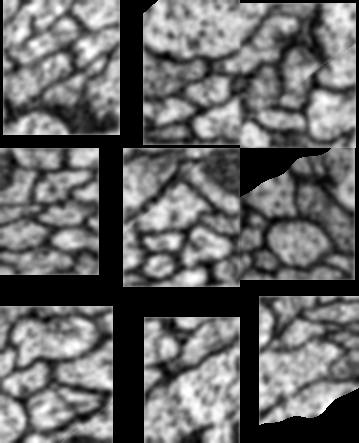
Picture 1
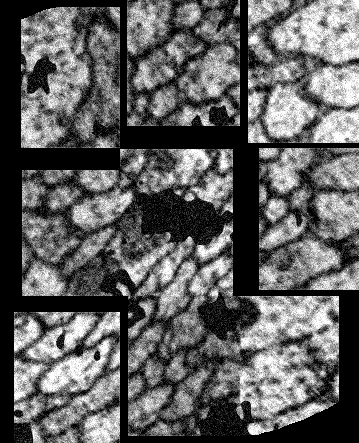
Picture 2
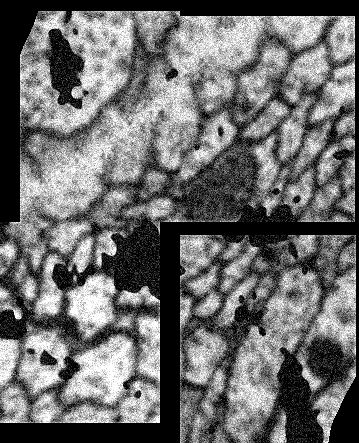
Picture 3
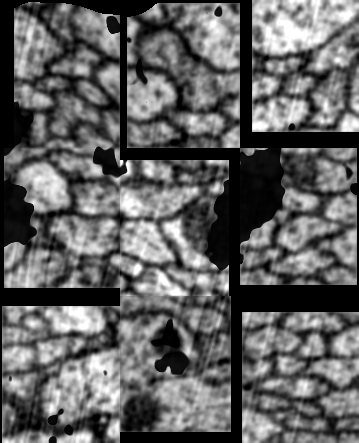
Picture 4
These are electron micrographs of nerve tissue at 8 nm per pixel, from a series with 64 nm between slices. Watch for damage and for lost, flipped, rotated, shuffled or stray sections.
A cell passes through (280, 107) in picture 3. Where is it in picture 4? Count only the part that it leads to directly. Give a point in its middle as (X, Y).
(298, 201)

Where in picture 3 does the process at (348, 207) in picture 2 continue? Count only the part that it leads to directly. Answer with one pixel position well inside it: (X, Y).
(203, 348)

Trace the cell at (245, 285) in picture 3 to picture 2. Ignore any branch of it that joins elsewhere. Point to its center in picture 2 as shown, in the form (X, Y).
(288, 229)

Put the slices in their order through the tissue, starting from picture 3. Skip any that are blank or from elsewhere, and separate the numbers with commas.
3, 4, 1, 2

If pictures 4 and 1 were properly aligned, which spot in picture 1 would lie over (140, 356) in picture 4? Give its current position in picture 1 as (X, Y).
(233, 379)

